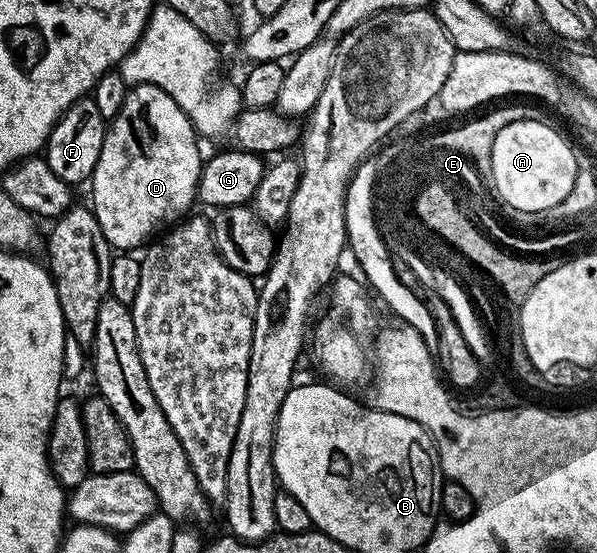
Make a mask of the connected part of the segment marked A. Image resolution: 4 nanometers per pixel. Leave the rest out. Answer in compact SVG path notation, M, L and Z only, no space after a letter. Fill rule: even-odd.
M545 120L508 123L494 136L491 145L495 194L503 206L516 205L529 213L549 214L562 203L576 183L578 171L575 146L569 145Z

